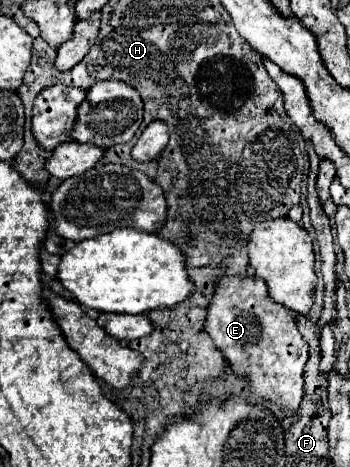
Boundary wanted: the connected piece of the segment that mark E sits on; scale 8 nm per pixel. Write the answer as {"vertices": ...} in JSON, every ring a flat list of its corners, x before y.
{"vertices":[[256,276,246,278,222,278,220,288,214,294,214,300,208,306,206,316,206,332,212,336,216,348,222,352,230,368,250,386,254,394,264,400,274,402,286,416,292,416,296,408,300,408,304,398,304,366,308,362,308,344,302,340,294,312,272,302,268,298,268,288,264,280]]}

